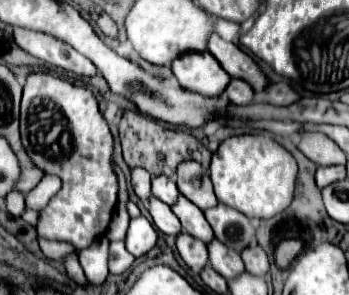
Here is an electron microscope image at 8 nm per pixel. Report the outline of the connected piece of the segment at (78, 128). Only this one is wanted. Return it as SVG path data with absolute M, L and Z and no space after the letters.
M32 72L24 84L22 110L20 110L20 132L22 144L34 164L46 174L56 174L62 180L60 192L48 202L40 212L40 222L36 226L38 236L46 240L62 240L74 244L78 250L88 248L98 236L106 234L110 218L118 202L118 178L112 168L112 134L108 124L98 110L98 102L88 88L74 86L68 80L56 78L44 72Z

